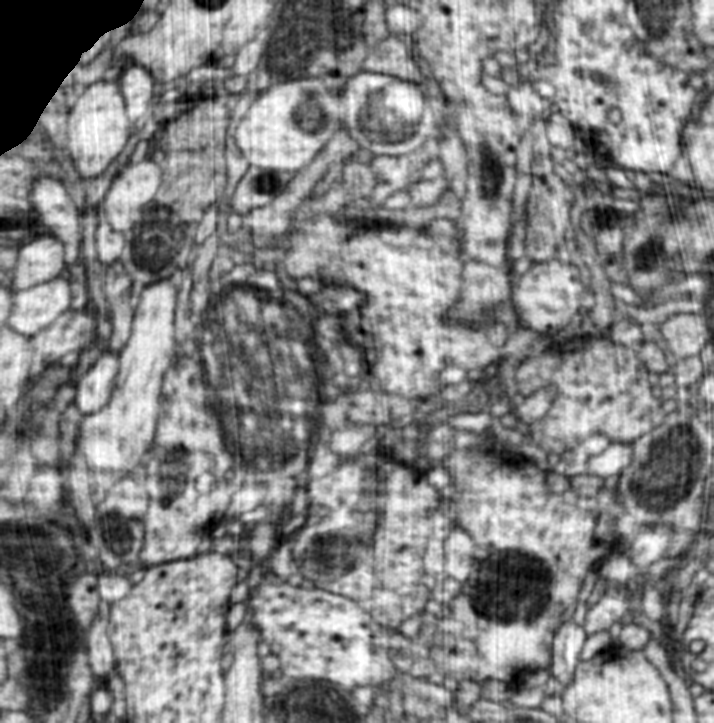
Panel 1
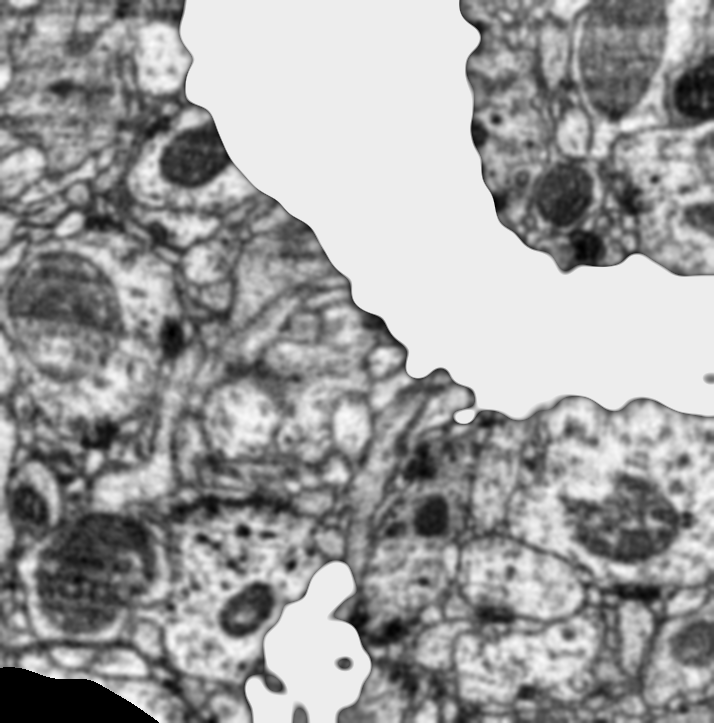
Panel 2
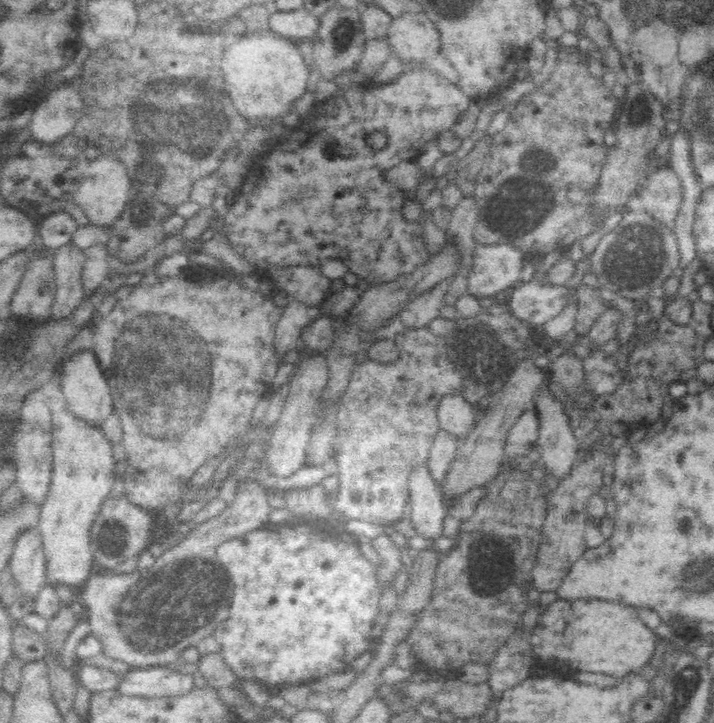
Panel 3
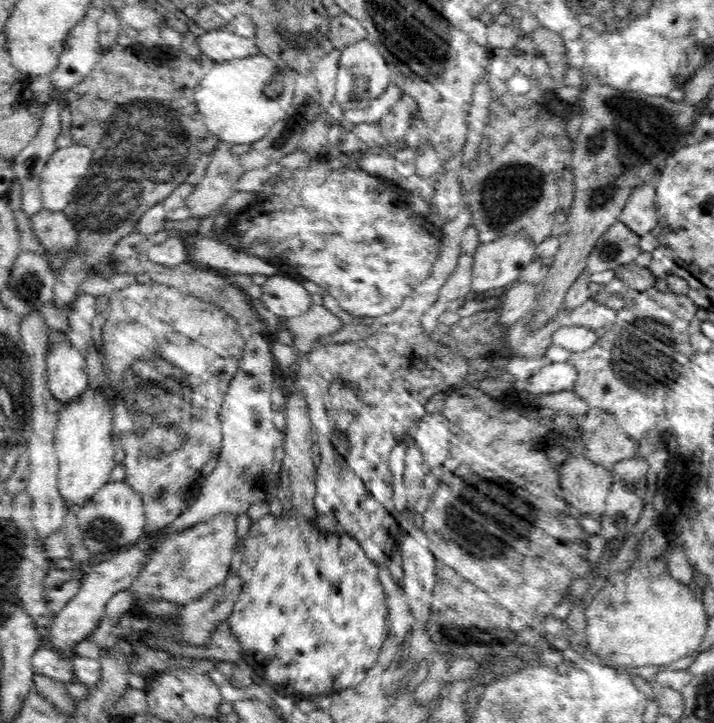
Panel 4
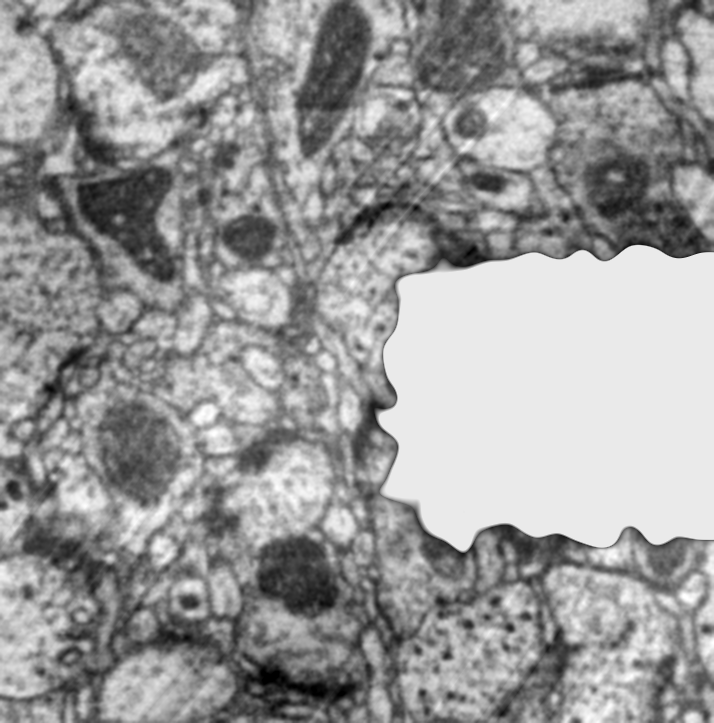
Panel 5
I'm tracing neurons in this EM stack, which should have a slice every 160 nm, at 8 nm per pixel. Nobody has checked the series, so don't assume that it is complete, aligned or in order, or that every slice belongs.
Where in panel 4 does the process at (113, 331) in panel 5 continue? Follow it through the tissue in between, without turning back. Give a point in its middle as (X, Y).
(639, 213)

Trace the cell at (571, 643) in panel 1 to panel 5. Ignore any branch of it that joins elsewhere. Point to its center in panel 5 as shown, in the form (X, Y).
(226, 600)

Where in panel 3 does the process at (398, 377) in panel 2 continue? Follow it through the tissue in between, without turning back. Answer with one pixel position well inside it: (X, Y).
(445, 448)

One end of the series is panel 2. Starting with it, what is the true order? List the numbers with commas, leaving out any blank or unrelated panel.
2, 3, 4, 5, 1

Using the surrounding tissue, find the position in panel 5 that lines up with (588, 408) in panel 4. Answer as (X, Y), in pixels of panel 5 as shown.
(206, 482)

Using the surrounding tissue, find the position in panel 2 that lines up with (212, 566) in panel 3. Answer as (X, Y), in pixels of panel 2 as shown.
(136, 532)

